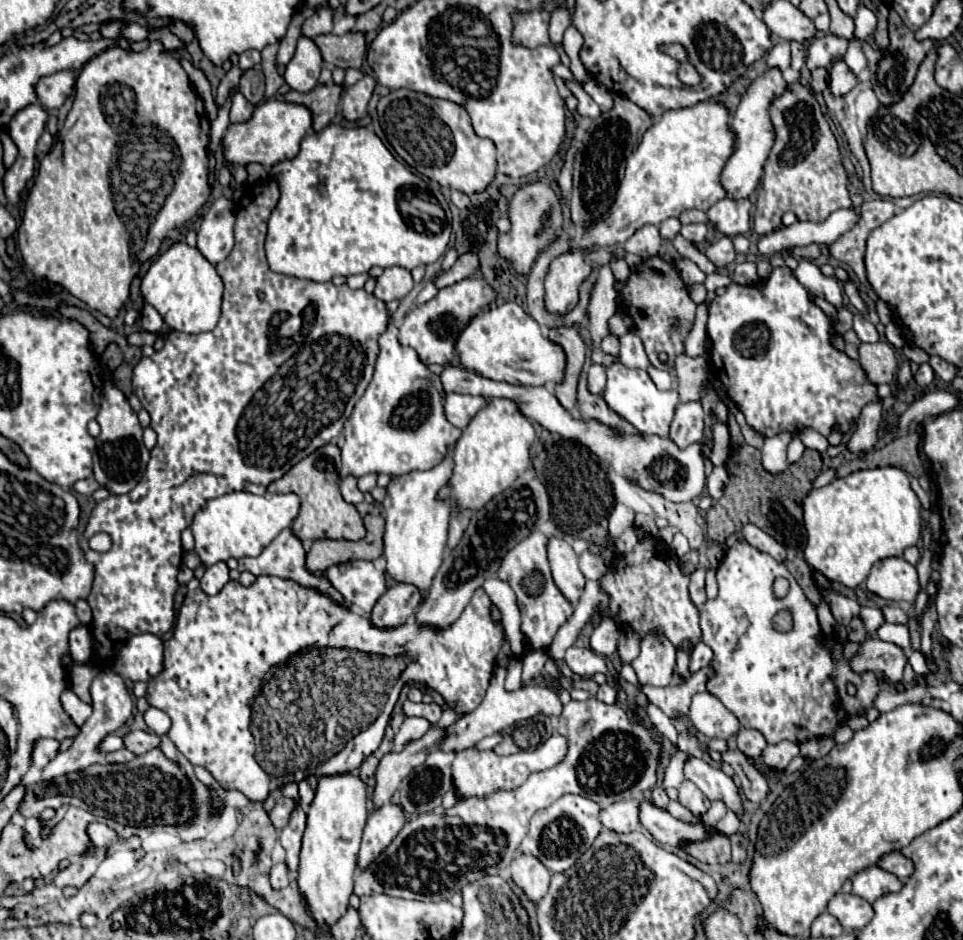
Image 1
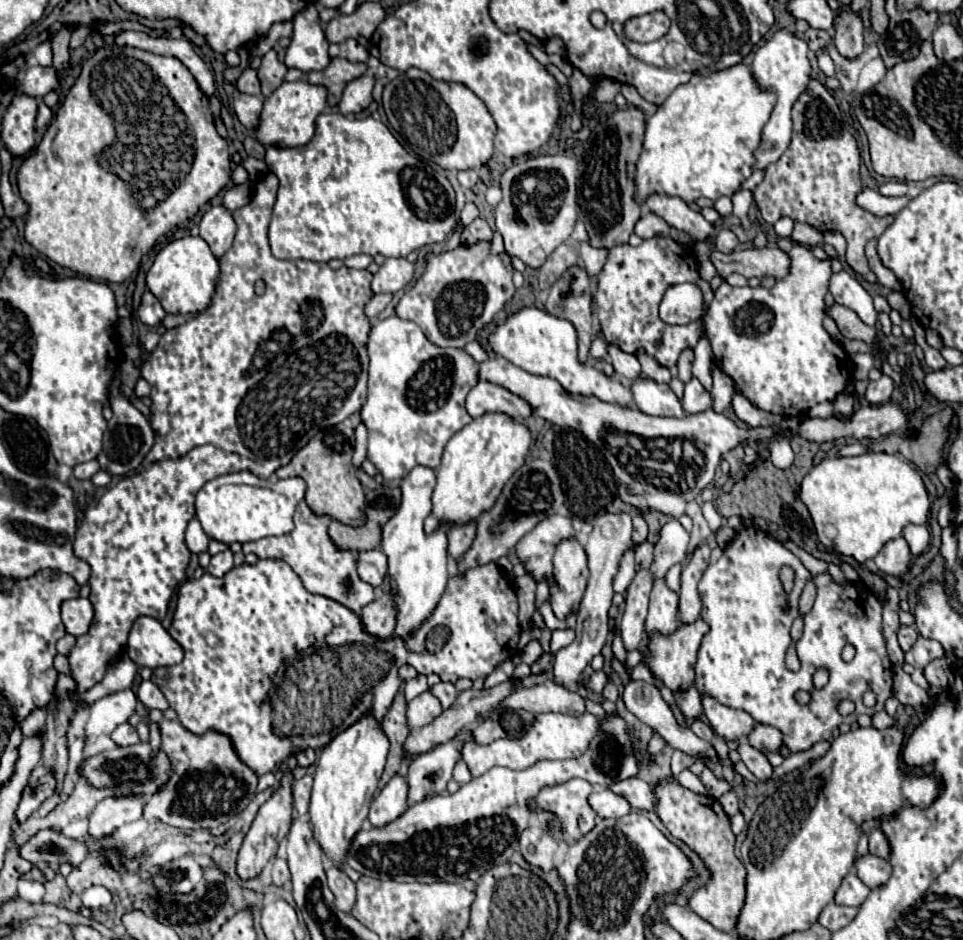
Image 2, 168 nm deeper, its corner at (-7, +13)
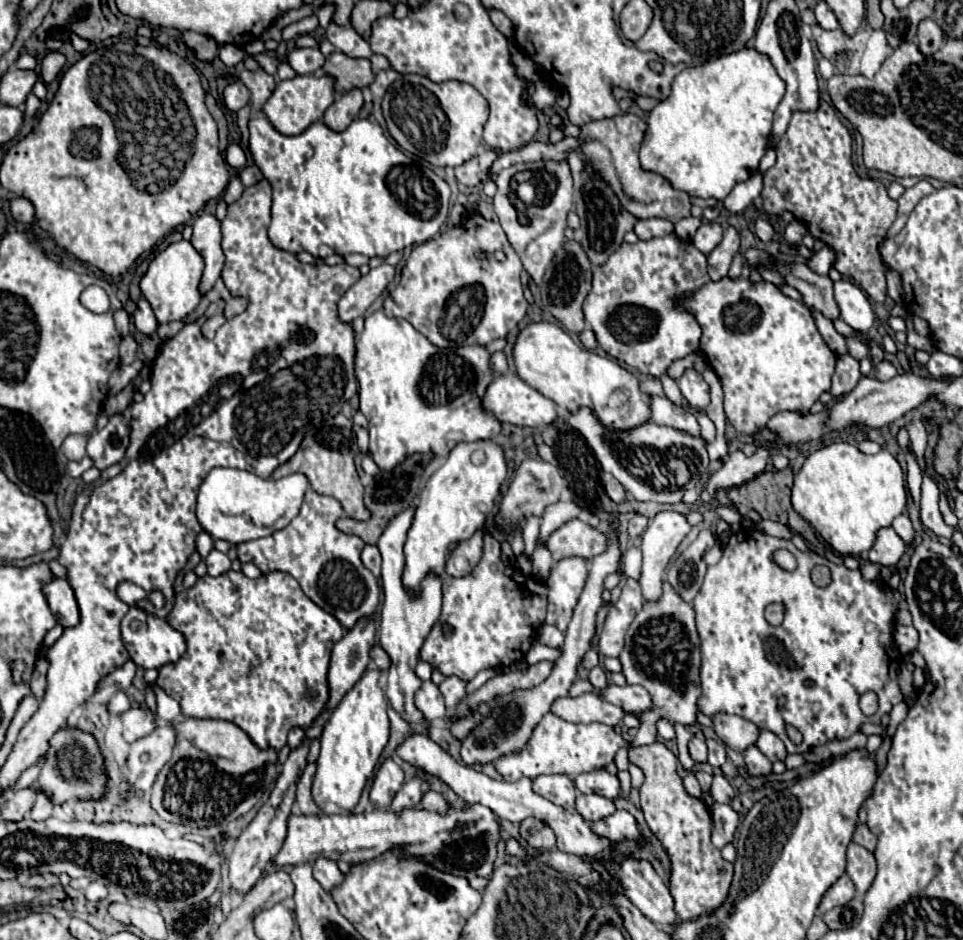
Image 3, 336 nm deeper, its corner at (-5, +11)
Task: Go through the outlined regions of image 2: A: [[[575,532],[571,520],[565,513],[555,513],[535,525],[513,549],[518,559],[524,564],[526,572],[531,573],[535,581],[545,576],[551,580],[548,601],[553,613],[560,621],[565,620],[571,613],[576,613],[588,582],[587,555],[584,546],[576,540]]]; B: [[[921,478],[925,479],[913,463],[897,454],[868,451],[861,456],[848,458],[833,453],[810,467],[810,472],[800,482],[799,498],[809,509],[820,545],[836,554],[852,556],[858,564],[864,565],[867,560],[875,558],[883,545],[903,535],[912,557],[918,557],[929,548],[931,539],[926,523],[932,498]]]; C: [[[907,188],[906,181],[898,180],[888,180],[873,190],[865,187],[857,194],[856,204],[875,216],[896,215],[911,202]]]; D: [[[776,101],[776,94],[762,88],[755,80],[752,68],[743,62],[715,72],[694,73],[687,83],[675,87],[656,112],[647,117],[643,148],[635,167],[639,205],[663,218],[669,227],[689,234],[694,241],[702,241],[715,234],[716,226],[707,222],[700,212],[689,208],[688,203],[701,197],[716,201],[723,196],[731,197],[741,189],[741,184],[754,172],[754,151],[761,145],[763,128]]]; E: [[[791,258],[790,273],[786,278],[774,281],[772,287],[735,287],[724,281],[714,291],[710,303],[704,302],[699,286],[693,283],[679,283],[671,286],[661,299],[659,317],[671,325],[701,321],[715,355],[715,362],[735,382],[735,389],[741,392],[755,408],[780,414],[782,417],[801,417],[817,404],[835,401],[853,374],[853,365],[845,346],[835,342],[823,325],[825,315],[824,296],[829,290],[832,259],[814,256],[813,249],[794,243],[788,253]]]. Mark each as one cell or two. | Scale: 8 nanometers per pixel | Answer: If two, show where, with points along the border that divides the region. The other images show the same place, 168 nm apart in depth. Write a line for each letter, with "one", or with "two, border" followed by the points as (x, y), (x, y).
A: two, border (574, 537), (565, 538), (556, 546), (552, 557), (551, 579)
B: two, border (925, 525), (908, 522), (902, 528), (902, 534)
C: two, border (877, 188), (882, 195), (907, 195)
D: two, border (687, 203), (676, 195), (653, 193), (643, 205)
E: one

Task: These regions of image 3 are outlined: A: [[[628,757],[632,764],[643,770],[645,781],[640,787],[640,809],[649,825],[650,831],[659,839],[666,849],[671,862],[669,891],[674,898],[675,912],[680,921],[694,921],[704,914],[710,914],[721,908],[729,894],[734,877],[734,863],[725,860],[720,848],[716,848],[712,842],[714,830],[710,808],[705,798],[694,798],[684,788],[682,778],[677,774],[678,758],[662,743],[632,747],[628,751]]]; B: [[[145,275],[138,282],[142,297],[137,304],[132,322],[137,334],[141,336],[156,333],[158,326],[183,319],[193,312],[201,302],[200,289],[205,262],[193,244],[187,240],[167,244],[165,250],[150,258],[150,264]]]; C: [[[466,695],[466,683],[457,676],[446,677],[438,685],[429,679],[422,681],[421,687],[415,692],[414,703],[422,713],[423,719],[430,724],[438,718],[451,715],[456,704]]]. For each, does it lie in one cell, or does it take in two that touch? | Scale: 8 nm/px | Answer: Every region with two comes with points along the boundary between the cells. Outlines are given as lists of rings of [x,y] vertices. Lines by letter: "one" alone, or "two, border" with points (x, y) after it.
A: one
B: two, border (142, 297), (148, 302), (160, 324)
C: two, border (438, 685), (443, 700), (446, 714)

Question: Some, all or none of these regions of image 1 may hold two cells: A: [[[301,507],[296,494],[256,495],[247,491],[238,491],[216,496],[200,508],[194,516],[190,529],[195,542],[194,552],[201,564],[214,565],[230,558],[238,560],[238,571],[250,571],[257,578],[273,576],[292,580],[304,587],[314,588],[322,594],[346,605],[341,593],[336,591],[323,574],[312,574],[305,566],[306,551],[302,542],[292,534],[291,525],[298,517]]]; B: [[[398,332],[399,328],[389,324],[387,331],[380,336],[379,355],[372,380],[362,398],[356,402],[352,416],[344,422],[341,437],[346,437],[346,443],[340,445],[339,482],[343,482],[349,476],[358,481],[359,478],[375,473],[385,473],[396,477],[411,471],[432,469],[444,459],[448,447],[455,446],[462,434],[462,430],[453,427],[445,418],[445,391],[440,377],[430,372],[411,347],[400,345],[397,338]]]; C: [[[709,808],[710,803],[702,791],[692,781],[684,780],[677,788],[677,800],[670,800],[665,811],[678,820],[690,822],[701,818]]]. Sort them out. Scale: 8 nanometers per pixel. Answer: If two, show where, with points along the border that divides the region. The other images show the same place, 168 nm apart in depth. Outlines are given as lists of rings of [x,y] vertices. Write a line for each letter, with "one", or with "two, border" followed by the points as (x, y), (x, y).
A: two, border (290, 527), (284, 528), (255, 556), (245, 556), (238, 560)
B: one
C: two, border (676, 802), (682, 805), (694, 818)

